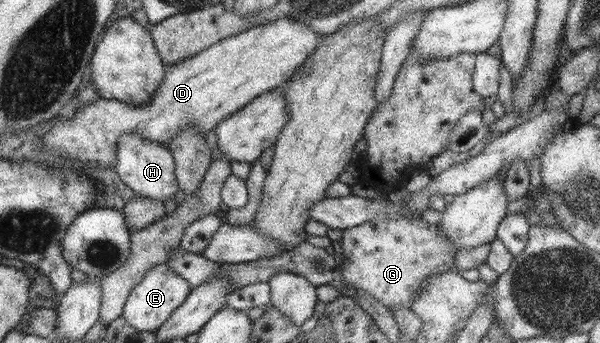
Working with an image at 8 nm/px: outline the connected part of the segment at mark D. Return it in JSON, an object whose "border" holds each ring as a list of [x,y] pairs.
{"border":[[[280,17],[268,21],[235,36],[226,37],[219,43],[204,49],[203,52],[168,66],[160,88],[148,103],[127,105],[117,100],[100,97],[97,101],[81,107],[81,111],[77,111],[73,119],[57,123],[41,137],[44,144],[37,146],[40,149],[48,148],[48,151],[53,151],[55,155],[67,155],[69,159],[83,161],[89,167],[114,167],[117,163],[117,140],[123,134],[137,134],[160,144],[170,143],[172,137],[185,126],[193,126],[206,135],[213,127],[217,127],[221,120],[243,109],[262,93],[278,89],[286,81],[290,81],[290,77],[294,76],[307,57],[314,53],[320,40],[321,36],[312,27],[292,17]]]}

